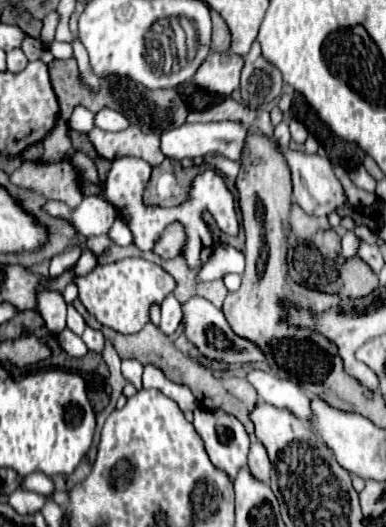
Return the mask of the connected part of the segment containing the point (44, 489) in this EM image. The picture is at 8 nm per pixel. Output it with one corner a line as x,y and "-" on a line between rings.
31,473
31,475
27,475
23,479
23,485
21,487
27,489
27,491
35,491
39,495
45,495
45,497
55,491
53,481
47,475
43,475
43,473

